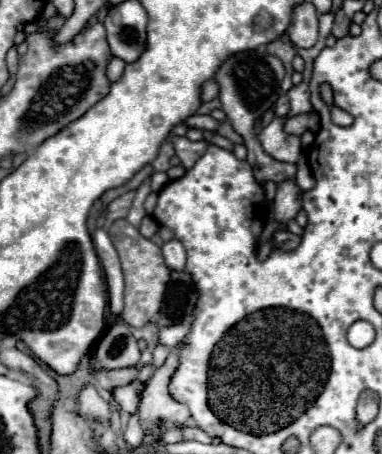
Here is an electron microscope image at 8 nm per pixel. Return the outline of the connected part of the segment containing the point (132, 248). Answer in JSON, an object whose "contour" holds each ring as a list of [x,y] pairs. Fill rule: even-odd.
{"contour":[[[117,220],[113,222],[113,226],[109,228],[109,236],[119,252],[121,258],[121,268],[125,274],[125,308],[121,312],[121,318],[129,324],[129,326],[145,326],[151,320],[155,320],[161,302],[163,302],[163,294],[169,282],[169,268],[165,266],[161,248],[157,244],[153,244],[151,240],[147,240],[145,236],[141,236],[141,232],[129,224],[127,220]]]}

